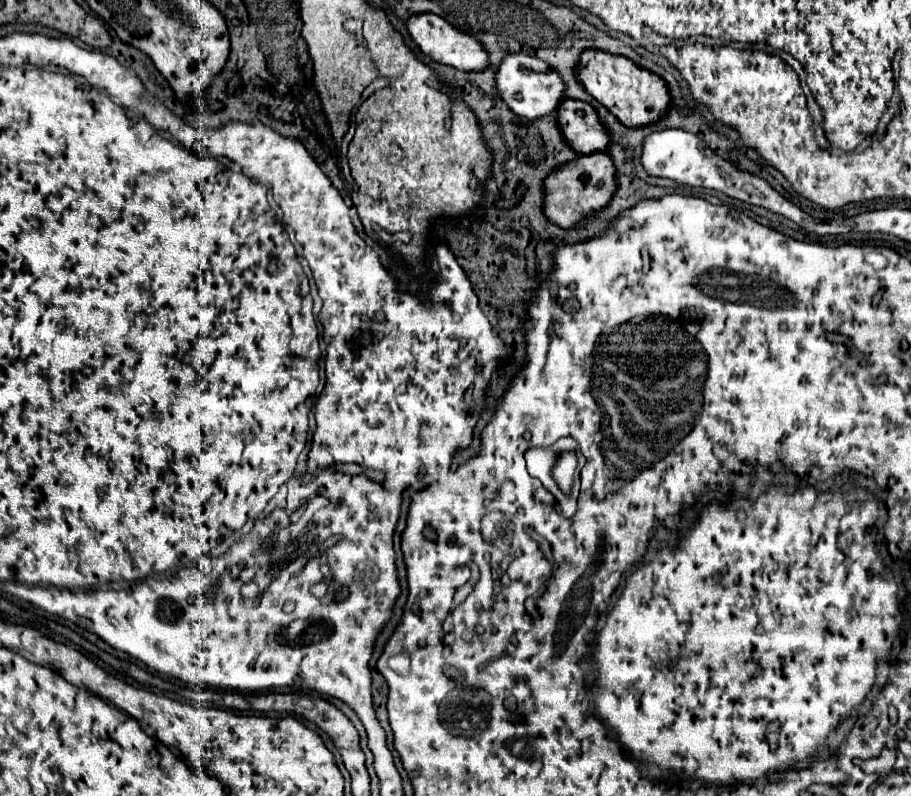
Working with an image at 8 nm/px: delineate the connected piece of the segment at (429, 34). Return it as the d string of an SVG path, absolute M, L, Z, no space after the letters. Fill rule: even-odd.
M421 13L421 15L409 17L407 29L409 29L413 41L419 45L419 49L437 63L451 65L461 71L481 71L481 69L489 67L485 47L475 37L459 31L457 27L453 27L449 21L445 21L443 17L439 17L435 13Z

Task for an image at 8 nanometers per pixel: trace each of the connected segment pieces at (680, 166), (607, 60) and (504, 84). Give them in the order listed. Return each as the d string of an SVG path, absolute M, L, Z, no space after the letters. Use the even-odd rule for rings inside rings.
M667 129L667 131L659 131L659 133L649 135L645 139L641 163L649 175L673 179L673 181L689 185L689 187L715 189L715 191L721 191L733 199L739 199L739 201L745 201L751 205L761 205L773 213L779 213L779 215L795 221L795 205L793 203L789 203L785 197L781 197L759 175L741 171L735 167L735 163L715 155L707 145L703 147L703 141L699 141L699 137L693 133L687 133L681 129Z
M589 49L581 55L577 77L581 77L579 81L583 83L585 91L605 105L625 127L645 127L657 123L669 111L671 95L667 83L659 75L637 67L625 57Z
M509 53L503 59L497 71L497 91L501 99L513 109L513 113L527 119L539 119L549 113L555 113L557 105L565 99L563 77L539 57L527 53Z

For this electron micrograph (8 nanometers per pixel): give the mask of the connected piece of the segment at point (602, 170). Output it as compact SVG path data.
M607 153L581 155L555 169L545 179L545 205L543 211L547 219L563 229L573 229L583 223L589 215L605 209L617 191L617 169Z

